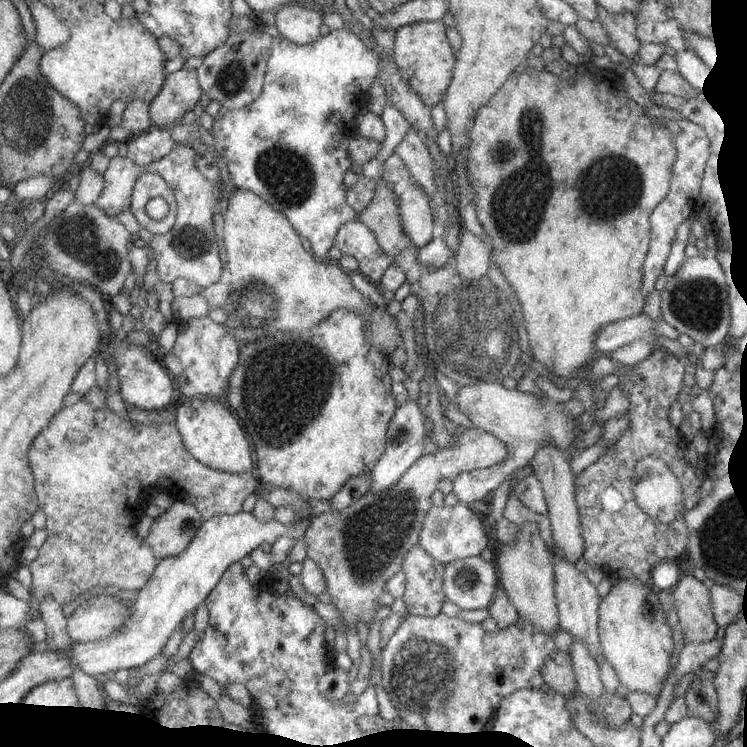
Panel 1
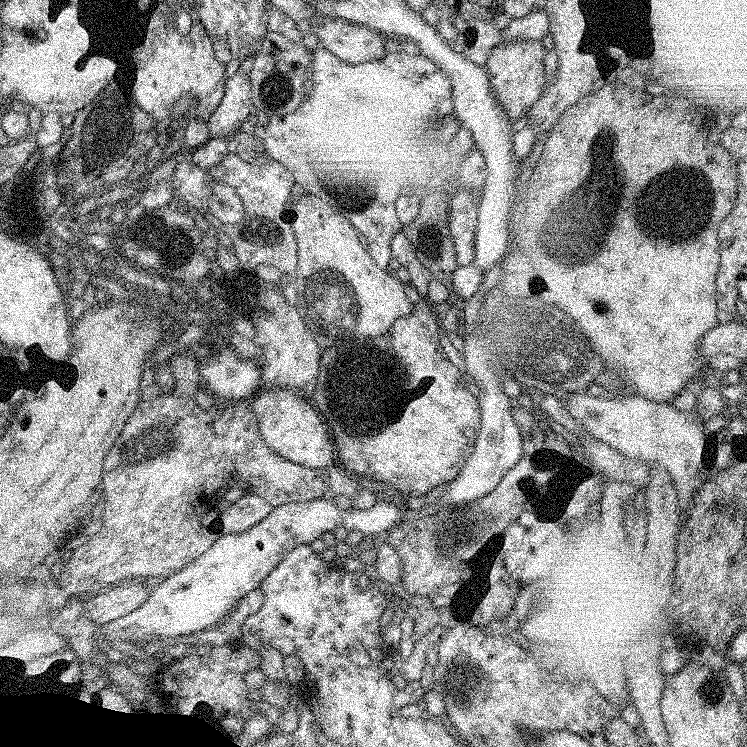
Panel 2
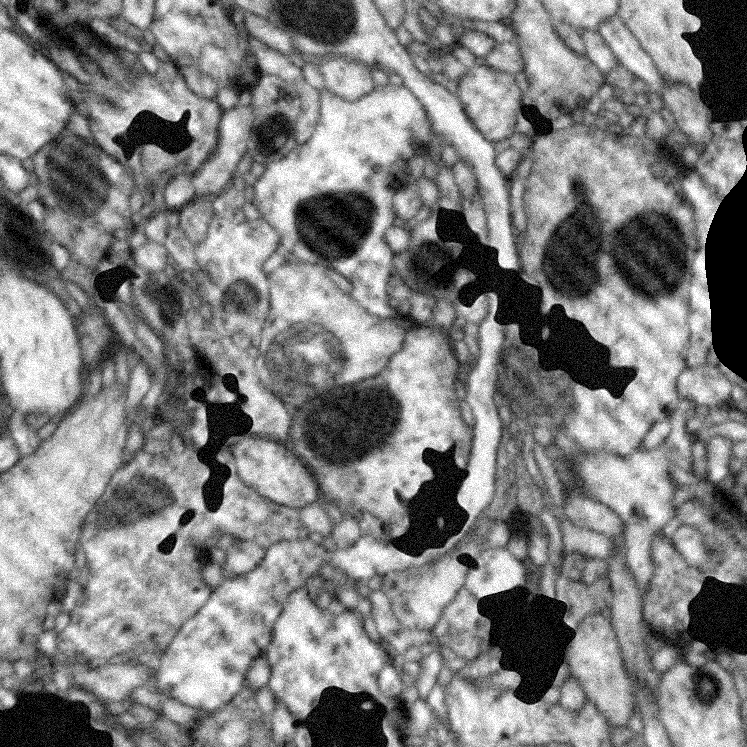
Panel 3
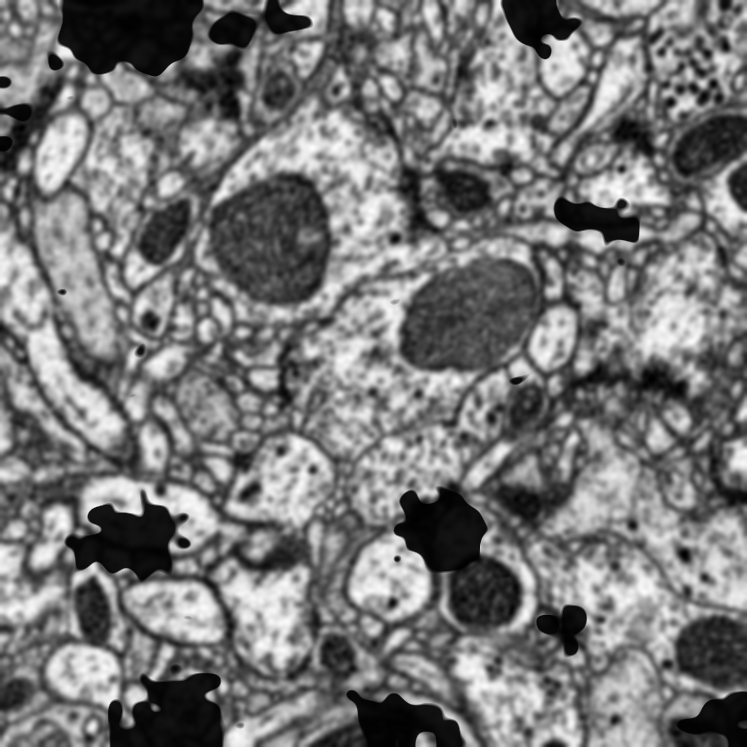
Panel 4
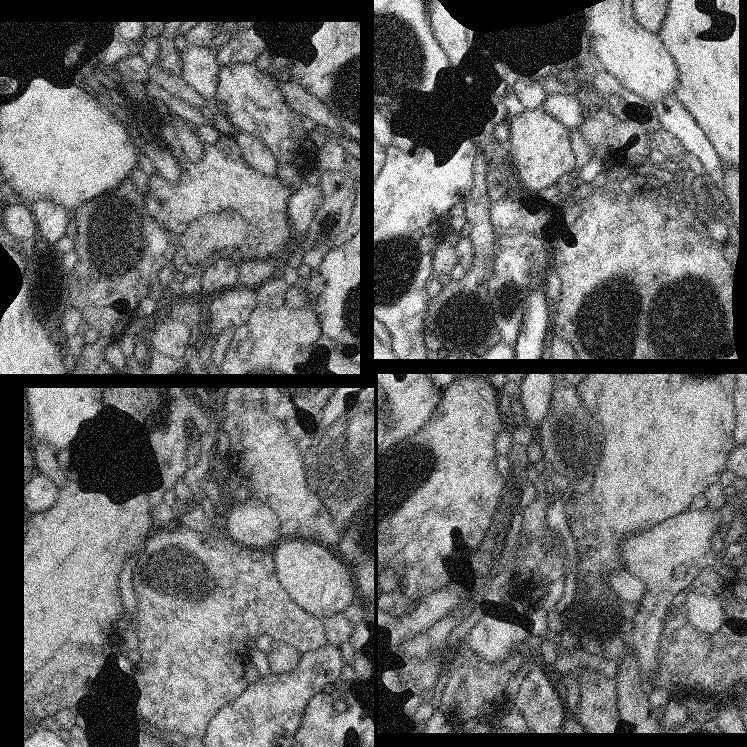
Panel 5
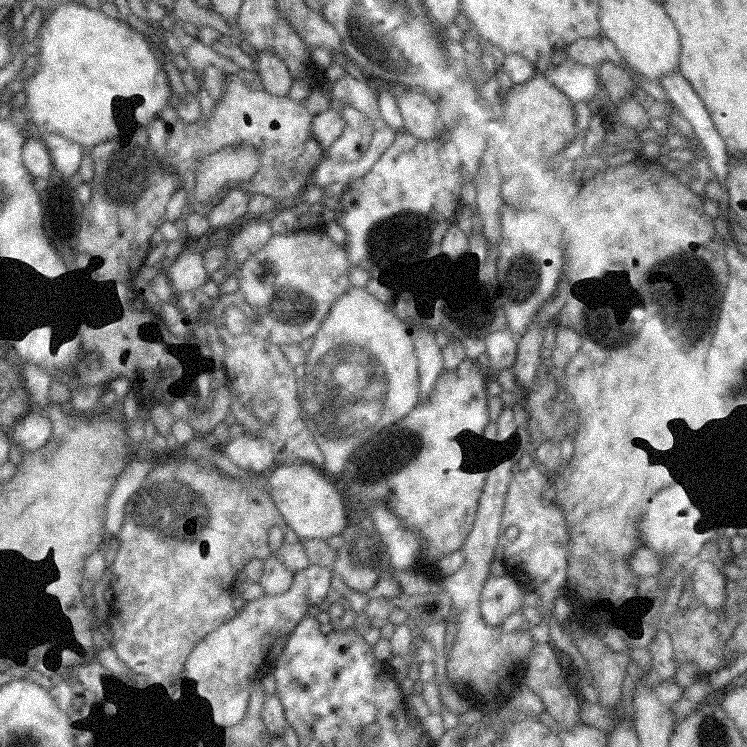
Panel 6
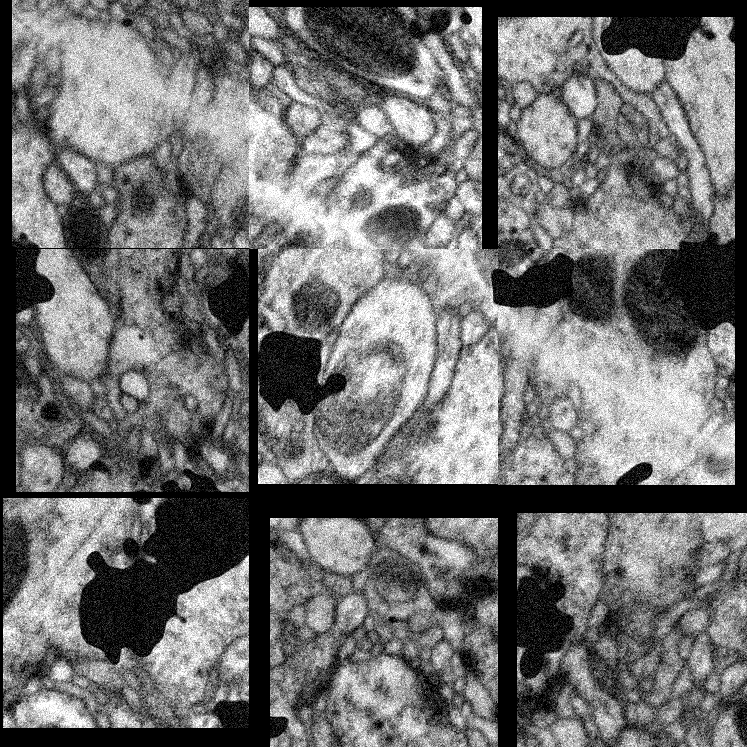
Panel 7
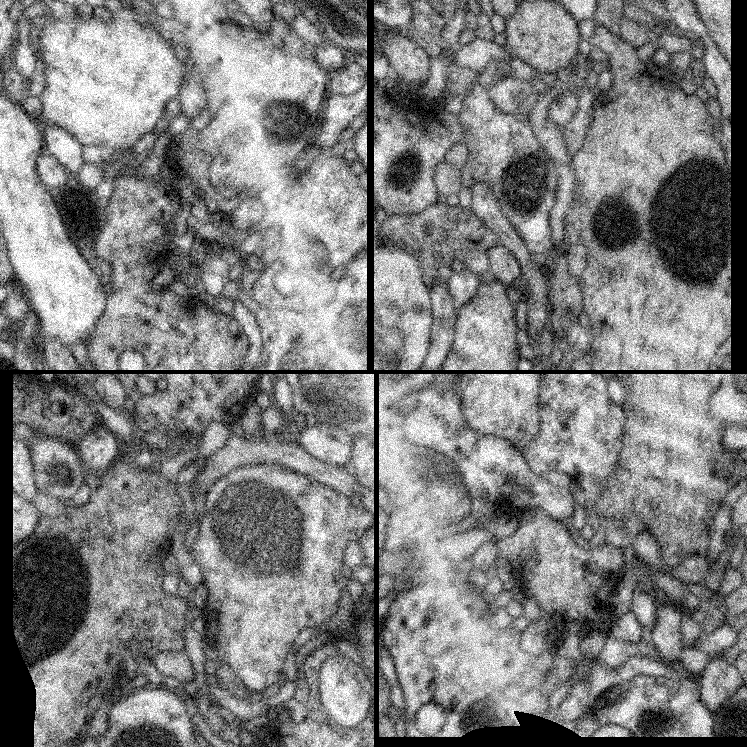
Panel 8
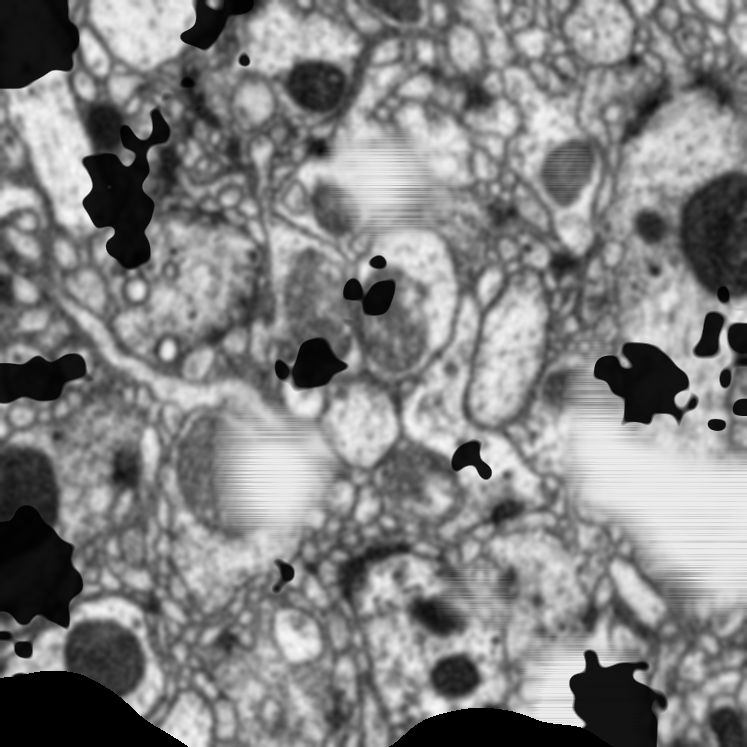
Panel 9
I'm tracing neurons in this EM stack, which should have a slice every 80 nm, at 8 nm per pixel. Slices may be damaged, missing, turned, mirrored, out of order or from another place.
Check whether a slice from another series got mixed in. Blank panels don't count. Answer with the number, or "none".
4

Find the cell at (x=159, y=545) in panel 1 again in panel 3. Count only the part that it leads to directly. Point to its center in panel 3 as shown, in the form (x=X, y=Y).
(x=242, y=557)

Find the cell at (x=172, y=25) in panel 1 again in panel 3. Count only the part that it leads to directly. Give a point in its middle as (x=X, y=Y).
(x=194, y=31)

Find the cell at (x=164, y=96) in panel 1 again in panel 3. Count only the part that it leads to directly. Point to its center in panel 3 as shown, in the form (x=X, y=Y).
(x=233, y=135)

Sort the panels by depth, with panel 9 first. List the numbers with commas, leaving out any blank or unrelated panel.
9, 8, 7, 6, 5, 3, 2, 1

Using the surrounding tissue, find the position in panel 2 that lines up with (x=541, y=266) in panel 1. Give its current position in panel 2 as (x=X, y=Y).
(x=603, y=281)

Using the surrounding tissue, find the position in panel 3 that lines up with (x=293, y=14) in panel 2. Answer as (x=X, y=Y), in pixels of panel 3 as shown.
(x=288, y=52)

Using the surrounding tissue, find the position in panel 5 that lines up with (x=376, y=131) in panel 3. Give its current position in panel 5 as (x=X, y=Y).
(x=426, y=179)

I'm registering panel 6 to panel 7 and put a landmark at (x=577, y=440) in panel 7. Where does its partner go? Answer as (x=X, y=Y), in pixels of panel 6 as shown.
(x=565, y=465)

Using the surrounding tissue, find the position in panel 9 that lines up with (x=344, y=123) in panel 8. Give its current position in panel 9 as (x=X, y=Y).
(x=372, y=93)

